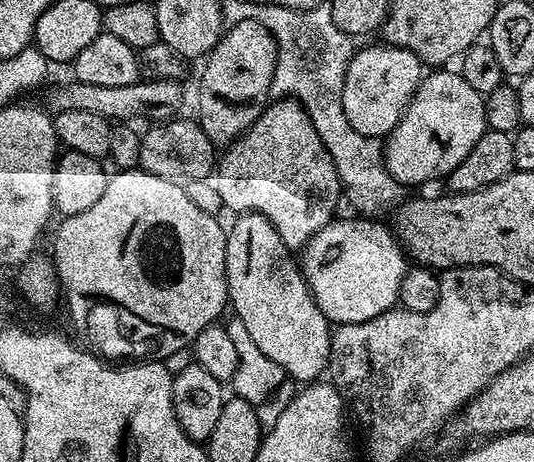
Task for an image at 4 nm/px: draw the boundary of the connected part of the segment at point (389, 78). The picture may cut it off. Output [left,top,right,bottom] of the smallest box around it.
[341,44,425,139]

